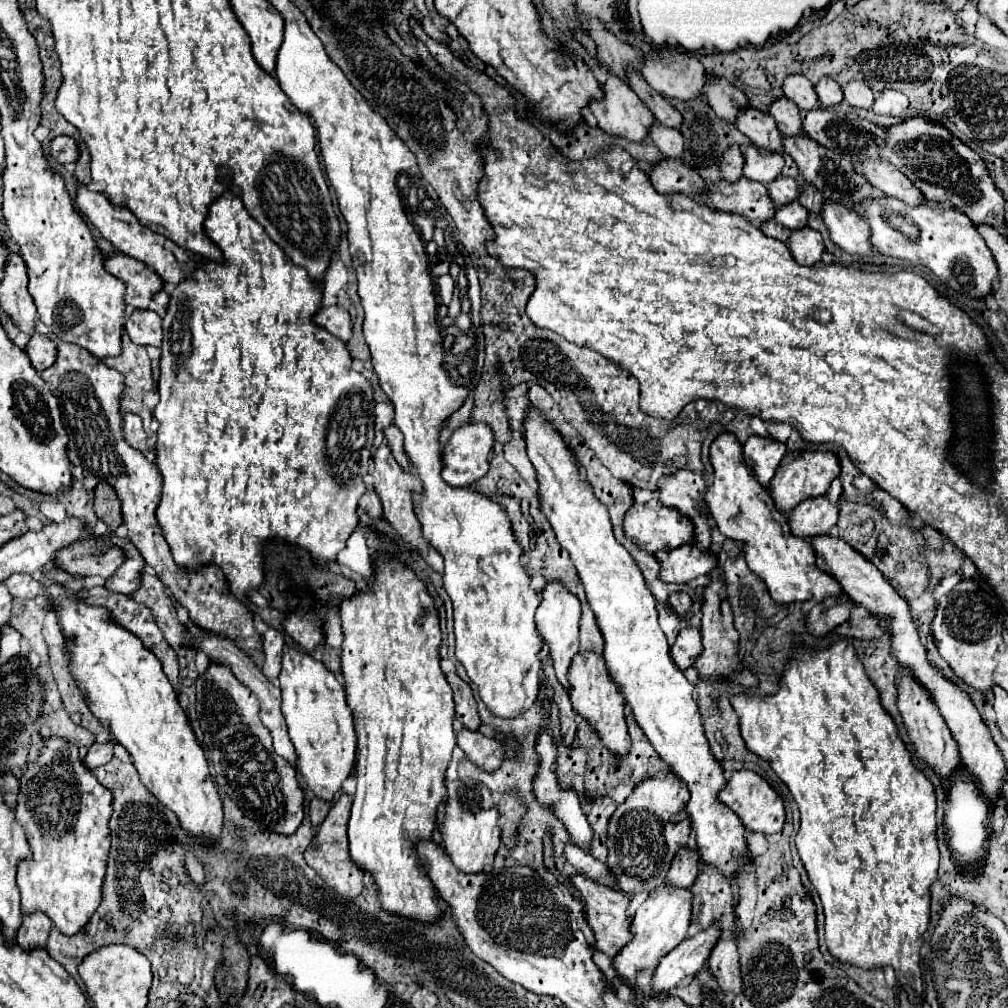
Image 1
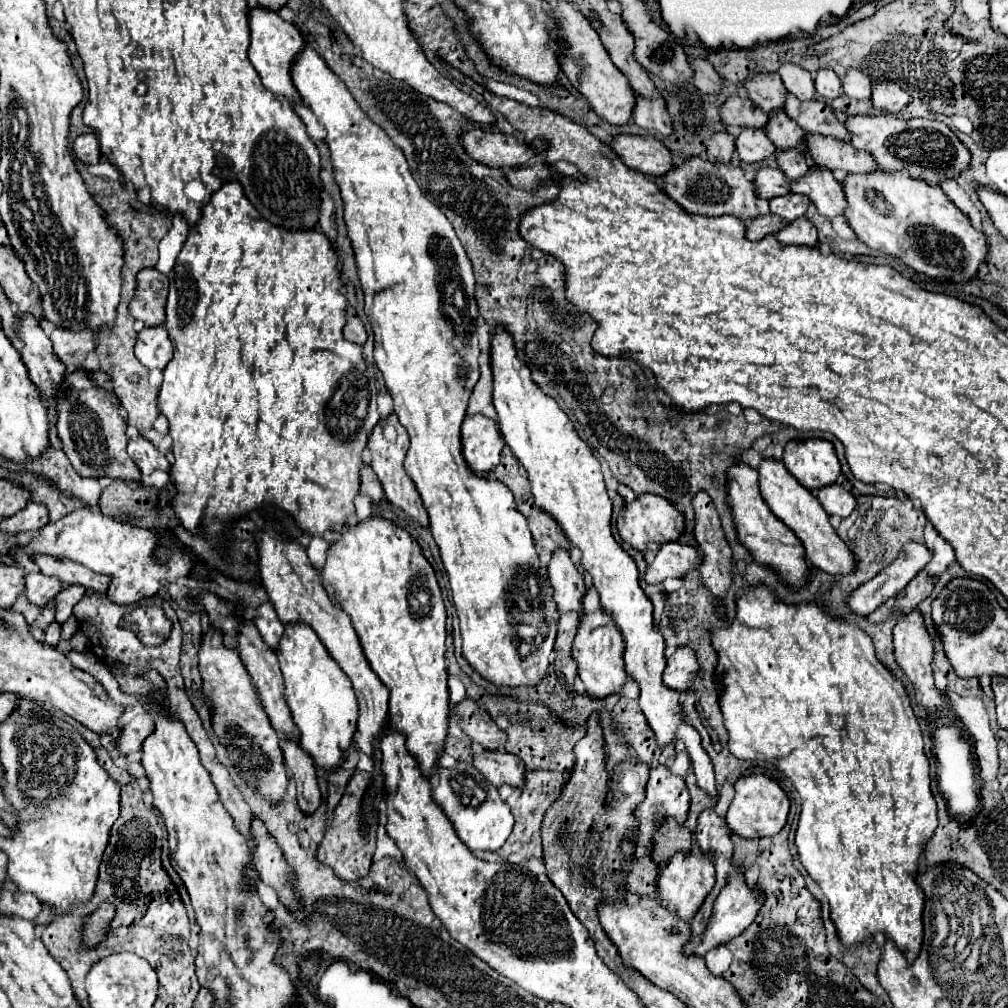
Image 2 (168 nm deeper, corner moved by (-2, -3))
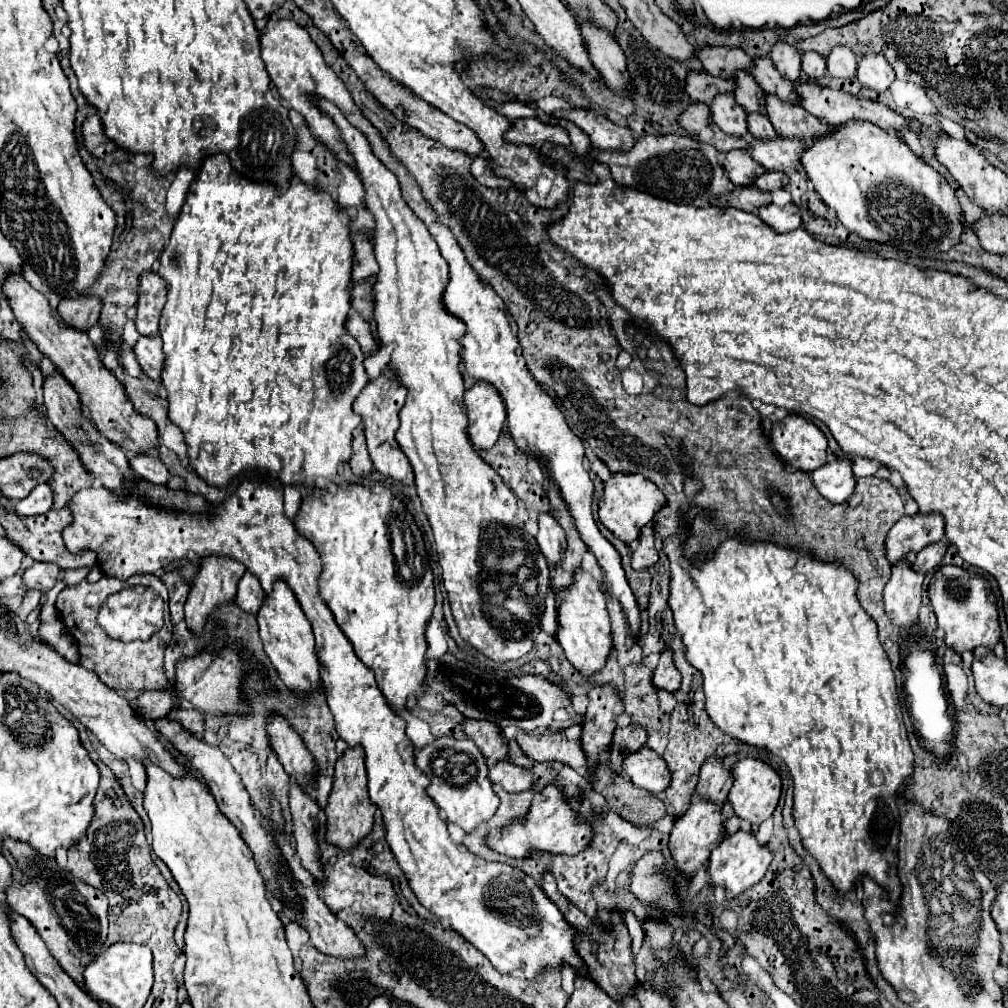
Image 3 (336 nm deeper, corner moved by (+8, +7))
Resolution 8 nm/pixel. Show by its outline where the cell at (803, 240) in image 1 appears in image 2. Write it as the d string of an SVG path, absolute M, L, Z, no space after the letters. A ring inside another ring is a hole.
M800 216L800 218L792 220L784 230L780 230L780 234L774 234L774 236L782 244L806 244L806 246L816 246L818 244L816 228L806 216Z

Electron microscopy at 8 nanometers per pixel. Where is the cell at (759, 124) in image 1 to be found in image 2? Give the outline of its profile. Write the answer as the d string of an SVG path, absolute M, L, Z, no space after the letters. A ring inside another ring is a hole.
M734 94L722 104L720 120L724 124L734 124L734 126L764 128L768 122L768 116L752 100Z

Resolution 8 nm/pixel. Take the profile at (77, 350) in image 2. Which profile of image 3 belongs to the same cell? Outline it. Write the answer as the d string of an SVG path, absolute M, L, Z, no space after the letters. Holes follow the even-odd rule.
M78 296L76 300L62 300L58 304L58 316L68 328L88 332L94 324L98 324L102 304L94 296Z

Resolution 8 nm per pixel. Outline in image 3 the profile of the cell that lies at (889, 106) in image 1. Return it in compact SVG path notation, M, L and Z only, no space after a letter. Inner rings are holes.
M868 54L858 64L858 80L862 86L876 92L886 92L894 82L894 70L880 54Z

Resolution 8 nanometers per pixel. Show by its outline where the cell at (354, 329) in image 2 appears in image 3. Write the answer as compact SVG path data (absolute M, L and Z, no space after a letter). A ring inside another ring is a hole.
M350 312L350 314L348 314L346 330L348 330L348 334L350 334L350 336L354 336L354 338L358 340L358 344L362 346L362 350L364 350L364 352L372 352L372 350L376 350L376 348L378 348L378 346L376 346L376 342L374 342L374 338L372 338L370 324L368 324L362 316L358 316L356 312Z

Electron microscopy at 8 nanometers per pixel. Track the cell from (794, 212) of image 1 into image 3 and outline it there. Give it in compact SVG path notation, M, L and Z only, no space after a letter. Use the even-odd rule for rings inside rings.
M766 172L764 176L758 176L758 180L754 180L754 186L758 186L758 190L764 192L780 190L786 184L788 184L788 176L784 172Z

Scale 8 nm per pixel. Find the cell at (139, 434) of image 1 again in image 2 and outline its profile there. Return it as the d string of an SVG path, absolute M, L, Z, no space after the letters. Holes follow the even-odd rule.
M142 436L138 440L128 442L128 454L136 462L142 476L150 476L154 470L168 472L168 468L170 468L170 464L164 460L164 456Z

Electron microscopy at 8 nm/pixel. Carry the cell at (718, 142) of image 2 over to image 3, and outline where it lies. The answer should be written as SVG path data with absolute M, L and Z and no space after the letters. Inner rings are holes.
M692 104L680 118L678 118L678 122L680 122L680 126L684 128L684 130L688 130L690 134L698 134L702 128L708 128L710 126L710 120L712 120L712 116L710 116L710 106L708 104Z

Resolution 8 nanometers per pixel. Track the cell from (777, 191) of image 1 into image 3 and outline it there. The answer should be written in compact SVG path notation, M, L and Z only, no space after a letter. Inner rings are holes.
M746 150L728 152L722 166L726 168L726 174L730 176L732 184L738 188L750 186L756 176L762 176L766 172L758 162L752 160L752 156Z

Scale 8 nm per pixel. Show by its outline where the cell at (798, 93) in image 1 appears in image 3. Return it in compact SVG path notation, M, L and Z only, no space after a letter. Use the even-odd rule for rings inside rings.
M778 42L774 44L772 52L770 52L770 60L774 62L776 70L782 72L782 76L786 76L792 82L798 82L802 76L802 68L800 68L800 52L786 44L786 42Z

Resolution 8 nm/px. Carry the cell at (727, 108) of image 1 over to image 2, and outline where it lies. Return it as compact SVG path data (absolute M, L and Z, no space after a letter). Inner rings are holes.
M692 58L692 70L694 70L694 86L704 94L716 94L720 90L720 76L714 70L714 66L704 58Z

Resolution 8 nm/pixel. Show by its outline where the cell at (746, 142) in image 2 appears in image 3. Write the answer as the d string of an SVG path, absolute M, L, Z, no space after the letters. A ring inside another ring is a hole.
M718 96L710 104L712 120L714 124L728 136L746 136L748 134L748 122L746 112L742 106L736 104L732 96Z

